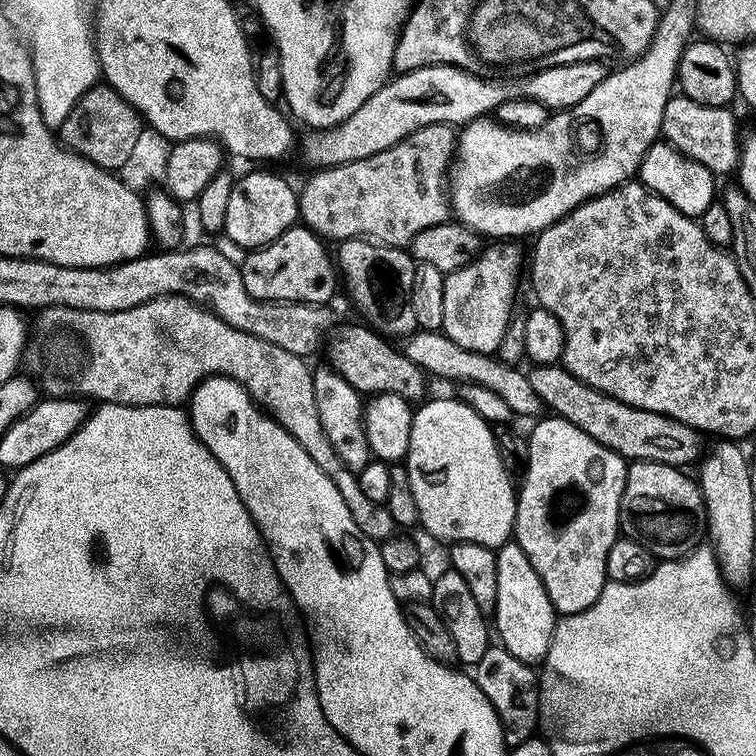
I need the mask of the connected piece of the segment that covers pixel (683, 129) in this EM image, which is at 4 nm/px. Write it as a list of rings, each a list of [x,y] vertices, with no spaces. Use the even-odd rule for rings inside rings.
[[[673,94],[662,110],[660,136],[663,143],[674,146],[684,156],[702,162],[717,177],[723,178],[727,172],[735,173],[740,163],[742,131],[736,125],[736,116],[731,107],[702,106],[694,98],[682,94]]]

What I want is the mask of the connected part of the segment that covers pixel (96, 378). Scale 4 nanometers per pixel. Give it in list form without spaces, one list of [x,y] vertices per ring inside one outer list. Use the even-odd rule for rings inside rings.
[[[159,296],[121,312],[95,312],[53,304],[51,308],[39,309],[35,316],[36,325],[31,325],[26,345],[26,366],[28,362],[27,371],[45,397],[85,402],[96,400],[106,404],[180,406],[207,376],[230,378],[241,384],[257,405],[278,421],[292,435],[294,442],[310,454],[310,458],[314,458],[322,474],[338,486],[338,494],[342,494],[342,502],[346,502],[350,518],[358,522],[358,530],[362,530],[366,538],[377,542],[393,539],[397,526],[394,518],[390,518],[390,510],[366,498],[362,486],[358,486],[357,473],[351,472],[342,458],[338,458],[338,450],[334,450],[330,438],[326,438],[326,430],[322,430],[322,418],[318,418],[318,406],[314,402],[313,369],[304,365],[307,364],[305,357],[290,354],[290,350],[282,350],[282,346],[274,346],[274,342],[262,342],[262,338],[254,338],[254,334],[246,334],[222,322],[222,318],[187,296]]]

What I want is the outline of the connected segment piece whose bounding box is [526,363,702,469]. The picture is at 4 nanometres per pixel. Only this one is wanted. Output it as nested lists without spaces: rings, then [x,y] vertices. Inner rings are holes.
[[[559,363],[538,364],[529,367],[526,373],[534,394],[549,413],[574,422],[578,430],[590,434],[594,442],[602,442],[602,446],[614,450],[625,461],[653,460],[659,464],[668,464],[671,468],[683,469],[688,466],[684,464],[695,465],[701,459],[701,433],[666,414],[635,408],[618,398],[607,396],[602,390],[570,374]]]

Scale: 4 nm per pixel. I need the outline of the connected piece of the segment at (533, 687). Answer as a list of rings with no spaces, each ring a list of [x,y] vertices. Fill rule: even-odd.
[[[489,646],[486,654],[482,654],[482,658],[478,658],[478,662],[474,665],[474,679],[478,690],[482,690],[486,698],[490,698],[490,706],[494,706],[502,722],[504,741],[509,746],[521,744],[537,735],[542,724],[540,682],[537,669],[533,665],[522,662],[522,658],[514,658],[514,654],[510,654],[510,650],[506,650],[503,646]]]

